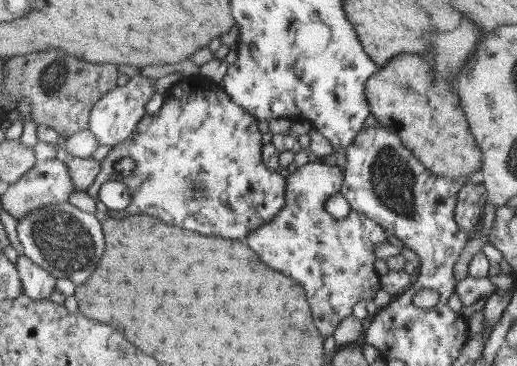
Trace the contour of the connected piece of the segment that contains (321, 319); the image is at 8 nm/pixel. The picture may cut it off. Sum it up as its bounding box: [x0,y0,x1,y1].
[248,159,390,338]

